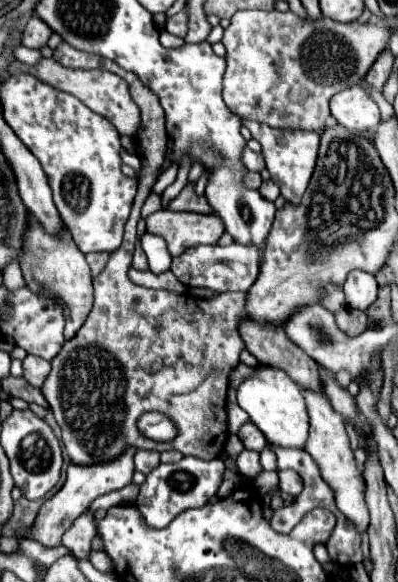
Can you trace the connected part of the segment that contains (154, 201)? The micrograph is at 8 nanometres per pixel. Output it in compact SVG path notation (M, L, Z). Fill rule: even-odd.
M151 193L151 195L147 197L147 201L145 201L145 205L143 205L141 215L145 217L145 215L151 215L153 211L159 211L159 209L163 209L163 205L161 205L161 195Z

